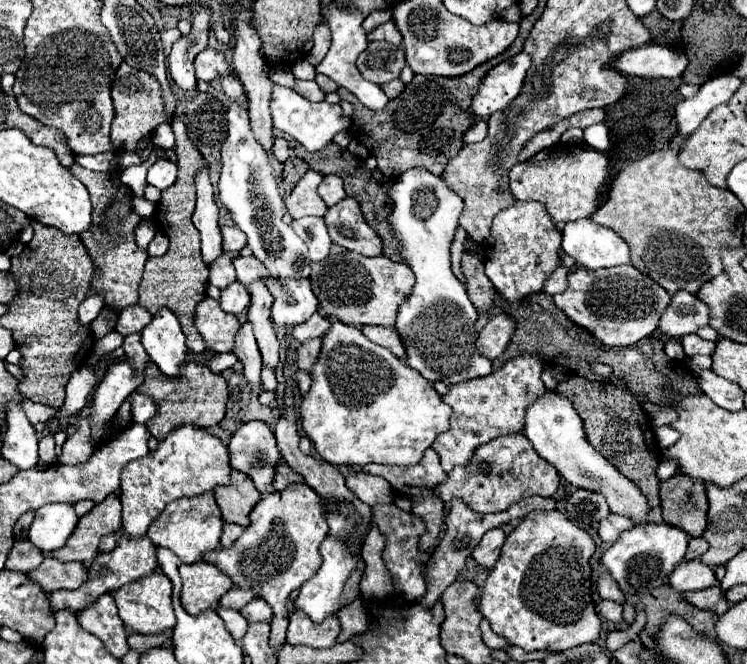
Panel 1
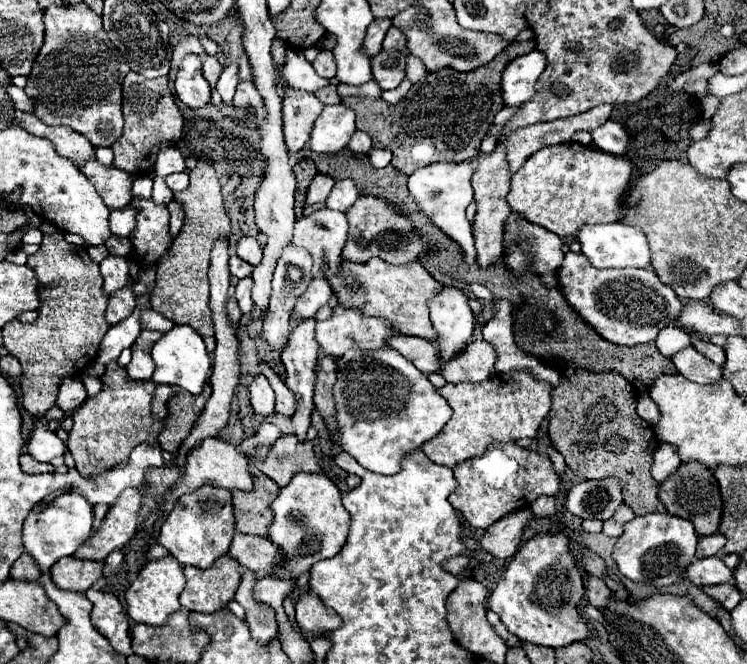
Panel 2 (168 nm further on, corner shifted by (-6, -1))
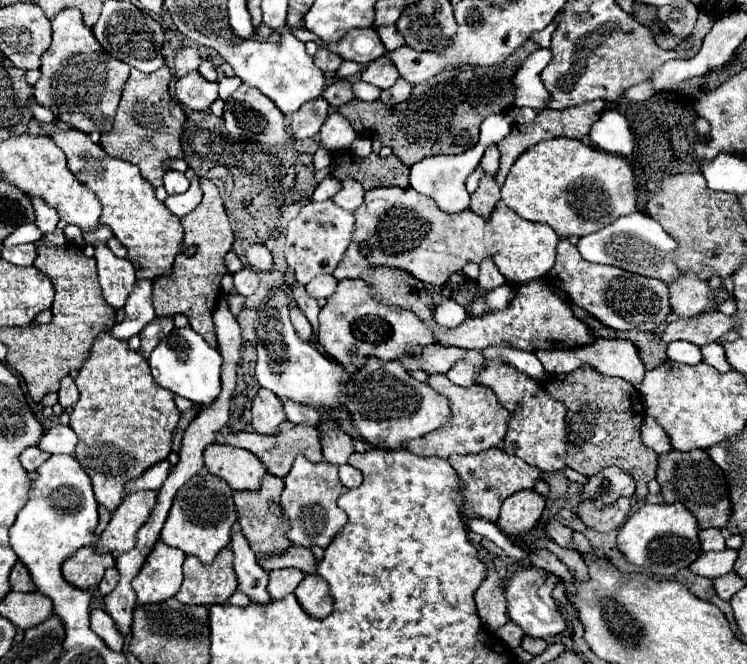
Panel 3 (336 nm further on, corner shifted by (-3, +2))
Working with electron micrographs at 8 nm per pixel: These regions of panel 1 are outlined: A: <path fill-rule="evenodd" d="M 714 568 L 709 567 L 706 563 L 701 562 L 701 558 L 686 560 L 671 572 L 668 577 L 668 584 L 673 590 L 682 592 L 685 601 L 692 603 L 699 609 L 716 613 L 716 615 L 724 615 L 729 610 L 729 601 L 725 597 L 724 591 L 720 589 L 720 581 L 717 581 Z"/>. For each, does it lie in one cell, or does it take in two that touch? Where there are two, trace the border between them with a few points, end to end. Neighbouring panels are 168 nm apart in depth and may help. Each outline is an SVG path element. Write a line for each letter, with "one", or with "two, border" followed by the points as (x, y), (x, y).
A: two, border (719, 586), (707, 586), (699, 590), (685, 590), (682, 592)

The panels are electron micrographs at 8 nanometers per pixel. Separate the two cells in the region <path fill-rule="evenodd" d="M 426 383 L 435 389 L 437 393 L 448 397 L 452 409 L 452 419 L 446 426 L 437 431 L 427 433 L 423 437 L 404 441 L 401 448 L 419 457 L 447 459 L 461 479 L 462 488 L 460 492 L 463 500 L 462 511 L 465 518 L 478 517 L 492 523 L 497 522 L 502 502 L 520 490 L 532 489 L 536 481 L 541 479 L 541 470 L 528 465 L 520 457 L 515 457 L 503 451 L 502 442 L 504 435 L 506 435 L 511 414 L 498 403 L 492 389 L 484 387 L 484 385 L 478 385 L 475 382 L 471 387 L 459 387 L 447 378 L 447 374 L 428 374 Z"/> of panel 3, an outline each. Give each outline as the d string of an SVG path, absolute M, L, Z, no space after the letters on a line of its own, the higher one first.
M428 374L426 383L437 393L448 397L452 409L452 419L437 431L404 441L402 449L419 457L441 457L441 459L448 460L455 454L468 455L502 447L511 414L498 403L492 389L475 382L471 387L459 387L447 378L447 374Z
M502 447L468 455L455 454L448 458L448 462L461 479L462 511L466 519L478 517L492 523L497 522L502 502L507 497L520 490L532 489L536 481L541 479L541 470L528 465L520 457L506 453Z

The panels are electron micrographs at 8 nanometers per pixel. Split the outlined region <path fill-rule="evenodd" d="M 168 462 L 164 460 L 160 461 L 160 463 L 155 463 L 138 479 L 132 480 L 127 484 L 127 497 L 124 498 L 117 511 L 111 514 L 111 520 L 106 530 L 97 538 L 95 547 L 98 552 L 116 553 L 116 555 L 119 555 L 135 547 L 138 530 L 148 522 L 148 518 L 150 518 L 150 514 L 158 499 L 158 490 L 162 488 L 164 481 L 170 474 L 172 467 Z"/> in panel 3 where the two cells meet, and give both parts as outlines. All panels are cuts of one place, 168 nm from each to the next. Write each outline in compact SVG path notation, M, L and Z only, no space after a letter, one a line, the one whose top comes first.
M164 460L160 461L160 463L155 463L154 466L148 468L138 479L130 481L126 488L127 494L143 490L161 489L172 468L168 462Z
M143 490L127 494L117 511L111 514L106 530L95 544L100 553L119 555L134 548L138 530L148 522L158 499L158 490Z

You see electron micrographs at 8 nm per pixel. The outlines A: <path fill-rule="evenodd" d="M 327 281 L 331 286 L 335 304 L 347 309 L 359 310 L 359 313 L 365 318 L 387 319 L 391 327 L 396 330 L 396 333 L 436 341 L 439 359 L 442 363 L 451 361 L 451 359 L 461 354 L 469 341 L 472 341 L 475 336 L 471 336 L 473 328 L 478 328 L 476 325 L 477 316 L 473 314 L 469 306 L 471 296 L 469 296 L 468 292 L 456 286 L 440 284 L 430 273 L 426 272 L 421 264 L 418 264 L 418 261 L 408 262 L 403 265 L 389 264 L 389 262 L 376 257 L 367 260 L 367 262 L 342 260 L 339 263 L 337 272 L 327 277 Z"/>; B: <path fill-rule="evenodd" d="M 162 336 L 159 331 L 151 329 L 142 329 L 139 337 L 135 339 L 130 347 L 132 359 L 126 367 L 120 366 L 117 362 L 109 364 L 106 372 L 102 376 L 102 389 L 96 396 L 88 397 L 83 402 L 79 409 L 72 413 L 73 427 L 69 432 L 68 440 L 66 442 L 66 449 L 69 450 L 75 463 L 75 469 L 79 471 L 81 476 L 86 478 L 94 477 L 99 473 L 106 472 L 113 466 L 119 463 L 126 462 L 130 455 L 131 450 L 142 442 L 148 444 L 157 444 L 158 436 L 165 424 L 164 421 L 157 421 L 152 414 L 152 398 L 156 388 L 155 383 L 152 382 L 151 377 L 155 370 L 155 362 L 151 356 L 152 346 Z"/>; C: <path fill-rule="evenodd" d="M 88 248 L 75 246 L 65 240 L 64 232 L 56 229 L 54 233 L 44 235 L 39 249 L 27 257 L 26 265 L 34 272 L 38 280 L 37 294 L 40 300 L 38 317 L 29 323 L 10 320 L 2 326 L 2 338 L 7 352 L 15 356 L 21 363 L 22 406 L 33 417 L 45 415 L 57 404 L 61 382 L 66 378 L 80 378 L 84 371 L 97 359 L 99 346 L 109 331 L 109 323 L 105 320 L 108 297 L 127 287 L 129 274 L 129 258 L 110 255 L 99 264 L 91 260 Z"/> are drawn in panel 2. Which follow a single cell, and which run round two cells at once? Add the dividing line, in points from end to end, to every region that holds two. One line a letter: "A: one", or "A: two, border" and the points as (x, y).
A: two, border (440, 284), (439, 289), (426, 302), (431, 325), (436, 331), (436, 340)
B: two, border (125, 367), (125, 373), (131, 379), (150, 380)
C: two, border (100, 264), (99, 271), (103, 281), (101, 289), (107, 297)

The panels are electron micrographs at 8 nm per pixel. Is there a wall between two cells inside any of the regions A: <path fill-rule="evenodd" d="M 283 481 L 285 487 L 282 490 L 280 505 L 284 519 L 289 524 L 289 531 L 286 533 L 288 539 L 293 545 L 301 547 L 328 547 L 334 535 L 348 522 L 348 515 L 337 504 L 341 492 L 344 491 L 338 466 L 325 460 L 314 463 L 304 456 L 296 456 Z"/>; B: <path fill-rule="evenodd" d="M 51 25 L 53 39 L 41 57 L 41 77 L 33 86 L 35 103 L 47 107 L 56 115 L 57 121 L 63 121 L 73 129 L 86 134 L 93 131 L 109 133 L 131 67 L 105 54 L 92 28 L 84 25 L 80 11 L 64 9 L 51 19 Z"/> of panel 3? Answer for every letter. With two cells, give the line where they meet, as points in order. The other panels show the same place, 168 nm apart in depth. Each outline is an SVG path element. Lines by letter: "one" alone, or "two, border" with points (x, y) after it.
A: one
B: one

